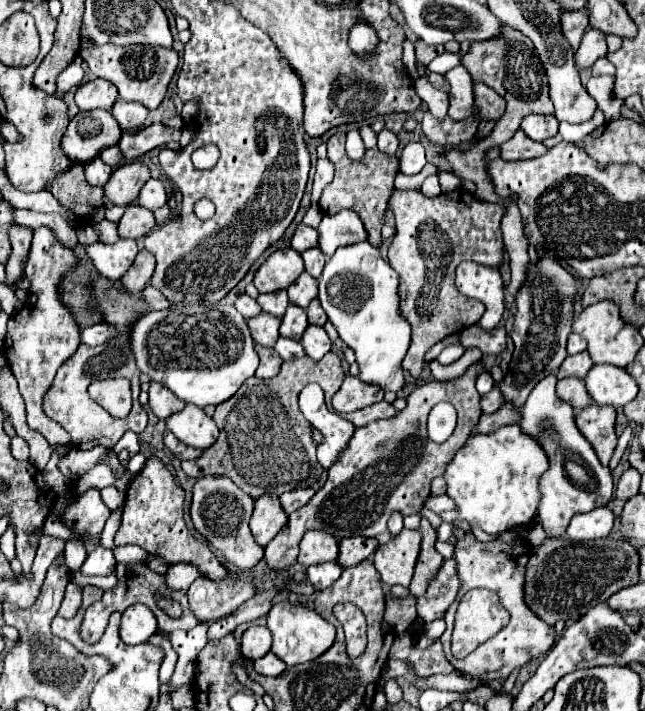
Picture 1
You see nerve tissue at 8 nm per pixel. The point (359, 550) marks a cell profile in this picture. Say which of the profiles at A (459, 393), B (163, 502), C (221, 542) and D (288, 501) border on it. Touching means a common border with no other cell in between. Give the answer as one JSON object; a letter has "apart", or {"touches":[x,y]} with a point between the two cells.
{"A":{"touches":[358,536]},"B":"apart","C":"apart","D":"apart"}

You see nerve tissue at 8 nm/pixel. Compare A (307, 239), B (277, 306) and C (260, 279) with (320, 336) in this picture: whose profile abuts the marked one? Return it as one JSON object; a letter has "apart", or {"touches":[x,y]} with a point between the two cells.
{"A":"apart","B":"apart","C":"apart"}

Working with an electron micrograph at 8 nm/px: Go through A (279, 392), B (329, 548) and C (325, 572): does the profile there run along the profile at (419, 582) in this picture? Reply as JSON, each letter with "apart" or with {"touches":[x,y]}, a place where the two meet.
{"A":"apart","B":"apart","C":"apart"}

